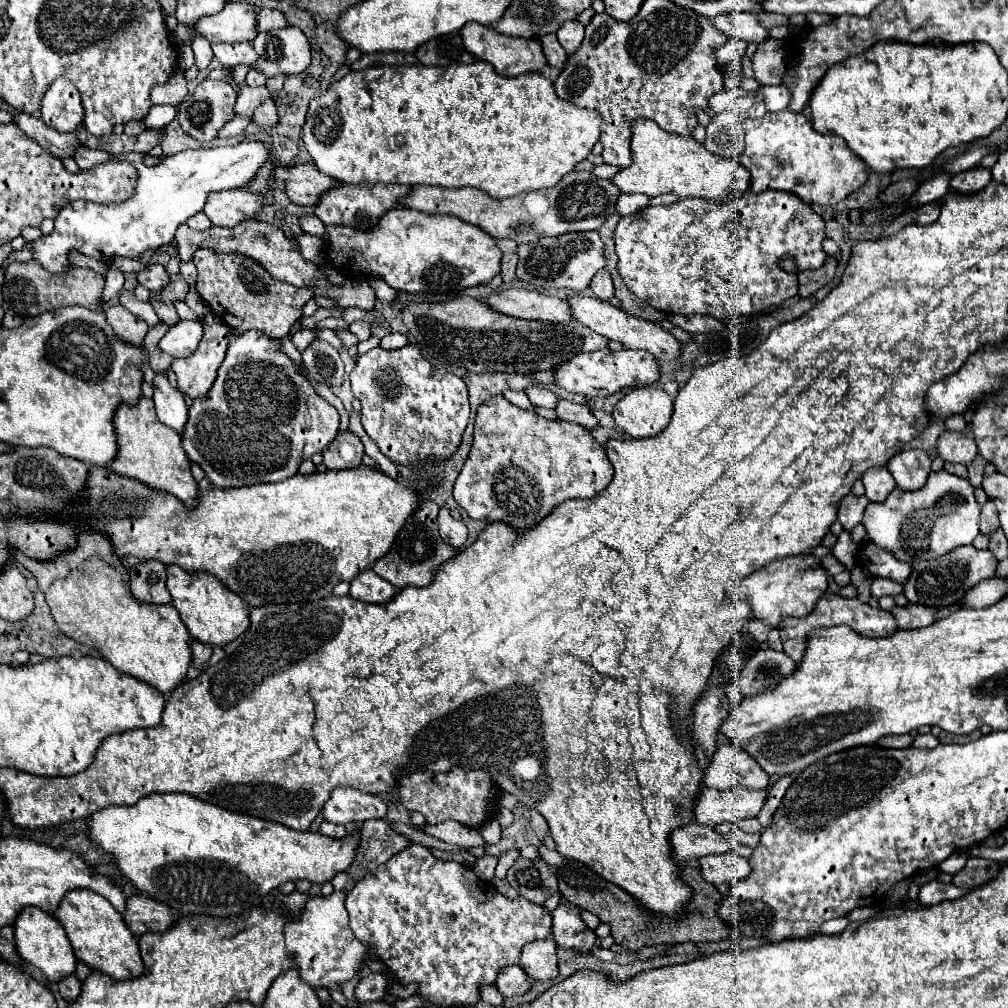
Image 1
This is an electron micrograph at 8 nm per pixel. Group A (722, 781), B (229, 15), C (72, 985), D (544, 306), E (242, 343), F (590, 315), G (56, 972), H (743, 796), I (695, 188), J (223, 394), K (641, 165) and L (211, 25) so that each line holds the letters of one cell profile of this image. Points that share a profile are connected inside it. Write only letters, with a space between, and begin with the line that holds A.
A
B L
C
D
E J
F
G
H
I K

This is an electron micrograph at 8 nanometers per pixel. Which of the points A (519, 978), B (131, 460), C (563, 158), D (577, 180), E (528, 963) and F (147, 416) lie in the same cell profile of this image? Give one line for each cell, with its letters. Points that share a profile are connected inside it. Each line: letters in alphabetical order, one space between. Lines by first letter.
A
B F
C
D
E

